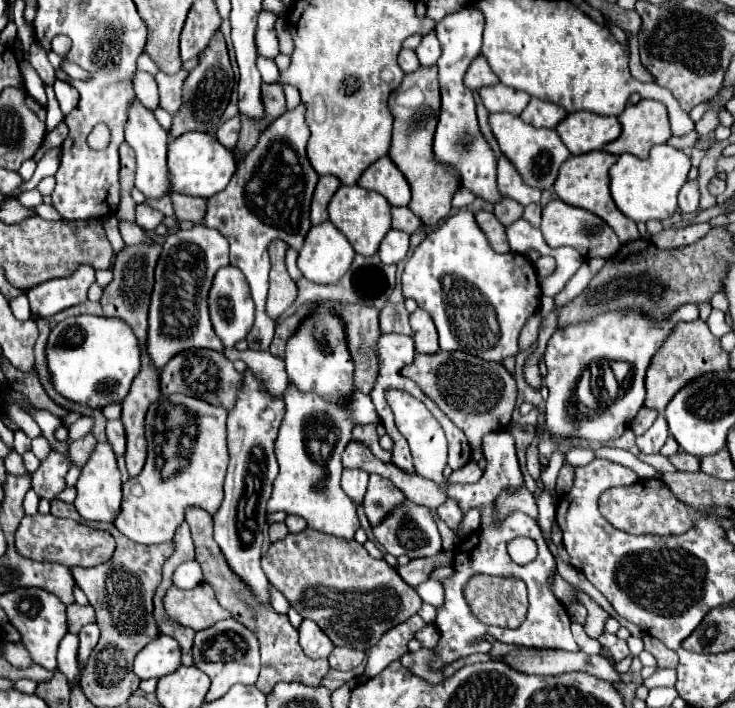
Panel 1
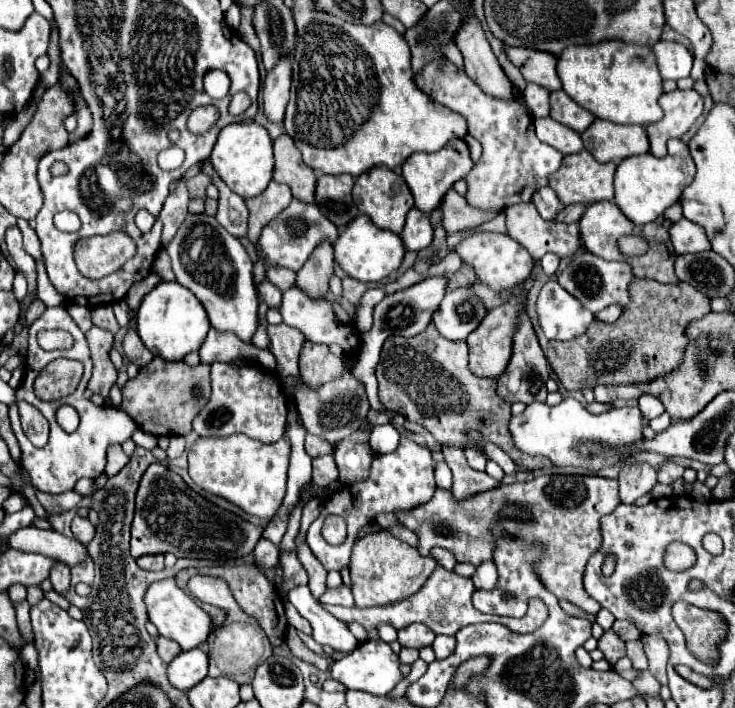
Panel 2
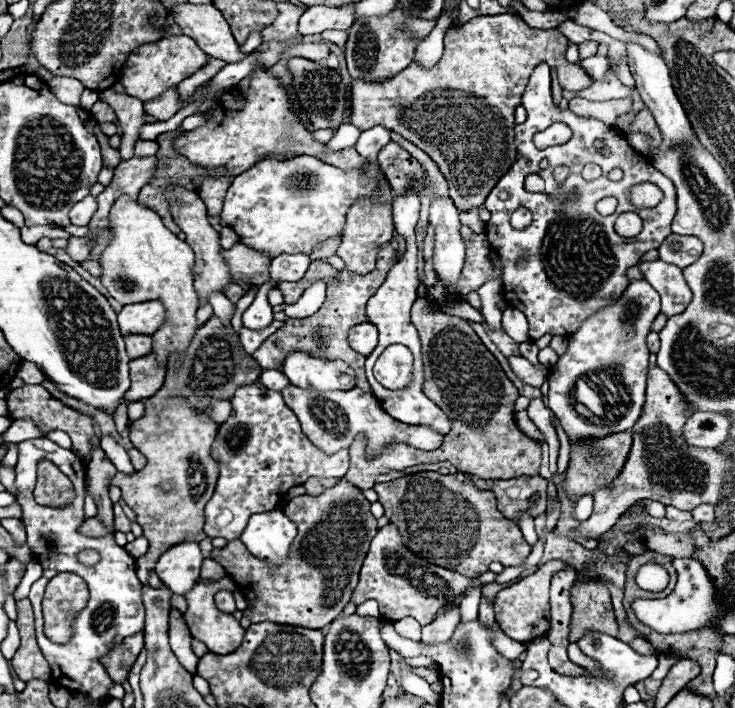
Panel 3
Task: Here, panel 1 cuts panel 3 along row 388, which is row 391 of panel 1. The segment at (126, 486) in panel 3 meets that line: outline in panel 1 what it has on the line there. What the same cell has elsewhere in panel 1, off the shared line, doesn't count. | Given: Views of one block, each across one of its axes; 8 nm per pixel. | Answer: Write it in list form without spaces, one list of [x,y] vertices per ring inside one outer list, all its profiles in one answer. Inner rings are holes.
[[[190,348],[190,350],[176,354],[160,370],[160,392],[162,396],[180,392],[180,394],[194,396],[194,398],[200,398],[200,400],[206,400],[210,404],[224,406],[226,410],[230,410],[234,406],[236,390],[240,386],[240,376],[242,374],[236,372],[232,362],[224,354],[216,350],[208,350],[208,348]]]

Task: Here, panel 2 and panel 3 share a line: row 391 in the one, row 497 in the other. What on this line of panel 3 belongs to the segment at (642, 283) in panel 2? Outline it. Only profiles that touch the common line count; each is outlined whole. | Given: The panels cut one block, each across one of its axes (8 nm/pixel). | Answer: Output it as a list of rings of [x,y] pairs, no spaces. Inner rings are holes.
[[[614,432],[604,438],[588,438],[588,440],[576,440],[570,442],[570,464],[564,474],[564,492],[568,498],[582,498],[586,494],[594,494],[598,488],[606,488],[618,472],[622,472],[622,466],[626,464],[626,458],[632,448],[632,434],[626,432]]]

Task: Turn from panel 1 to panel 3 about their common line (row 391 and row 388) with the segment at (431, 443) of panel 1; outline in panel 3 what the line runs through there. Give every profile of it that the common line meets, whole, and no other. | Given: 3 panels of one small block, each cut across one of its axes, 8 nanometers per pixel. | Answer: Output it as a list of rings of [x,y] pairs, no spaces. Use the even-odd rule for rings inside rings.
[[[402,344],[388,346],[374,364],[374,376],[384,388],[406,388],[412,380],[412,352]]]

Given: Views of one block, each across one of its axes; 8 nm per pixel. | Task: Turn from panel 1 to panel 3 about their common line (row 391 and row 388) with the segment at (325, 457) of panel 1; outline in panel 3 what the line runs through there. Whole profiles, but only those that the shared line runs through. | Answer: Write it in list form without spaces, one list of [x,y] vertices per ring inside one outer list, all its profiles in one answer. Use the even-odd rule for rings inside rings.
[[[288,386],[282,390],[282,396],[288,404],[288,408],[298,416],[304,434],[310,438],[310,442],[326,454],[334,454],[342,448],[350,448],[354,438],[364,434],[366,436],[366,454],[368,458],[376,458],[384,448],[396,442],[404,442],[408,446],[414,446],[418,450],[436,450],[444,436],[420,426],[408,426],[408,424],[398,424],[392,416],[386,416],[382,408],[378,408],[378,400],[370,396],[368,392],[362,392],[360,388],[352,388],[346,392],[316,392],[316,390],[302,390],[296,386]]]

